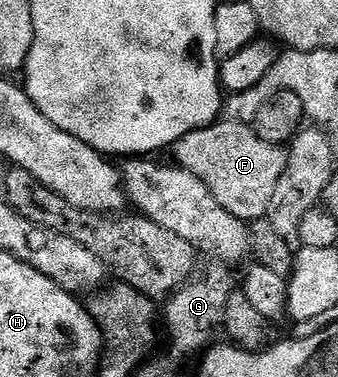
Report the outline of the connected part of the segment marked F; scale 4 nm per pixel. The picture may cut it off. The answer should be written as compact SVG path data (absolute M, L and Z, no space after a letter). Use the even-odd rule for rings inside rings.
M219 119L213 125L184 135L172 146L173 153L173 160L180 168L192 171L200 183L210 188L217 205L241 221L253 223L266 217L276 183L280 183L280 175L284 173L287 150L264 143L251 126Z

